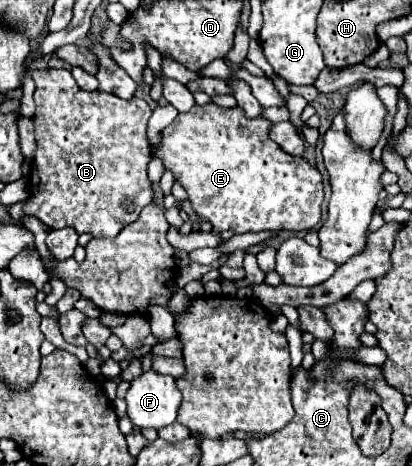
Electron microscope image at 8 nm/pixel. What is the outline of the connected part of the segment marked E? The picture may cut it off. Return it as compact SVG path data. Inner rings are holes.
M213 102L205 106L193 106L189 112L179 114L171 126L163 130L163 144L155 150L155 156L163 158L165 168L175 174L175 180L183 184L193 204L193 210L213 224L213 234L219 234L227 242L235 234L261 232L261 230L311 230L321 220L323 202L323 178L315 166L305 158L285 154L269 138L269 122L265 118L249 120L241 108L221 108Z

